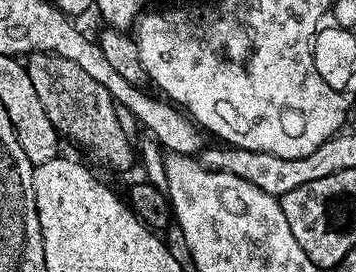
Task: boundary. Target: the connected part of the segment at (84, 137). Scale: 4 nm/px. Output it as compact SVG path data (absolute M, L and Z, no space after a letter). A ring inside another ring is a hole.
M36 53L26 59L25 65L33 89L41 99L41 108L45 108L45 116L53 120L55 129L64 139L72 138L77 145L92 150L101 161L108 162L115 170L130 168L135 154L123 131L117 103L111 99L111 94L105 87L97 84L80 65L73 64L73 60L67 60L63 56Z

